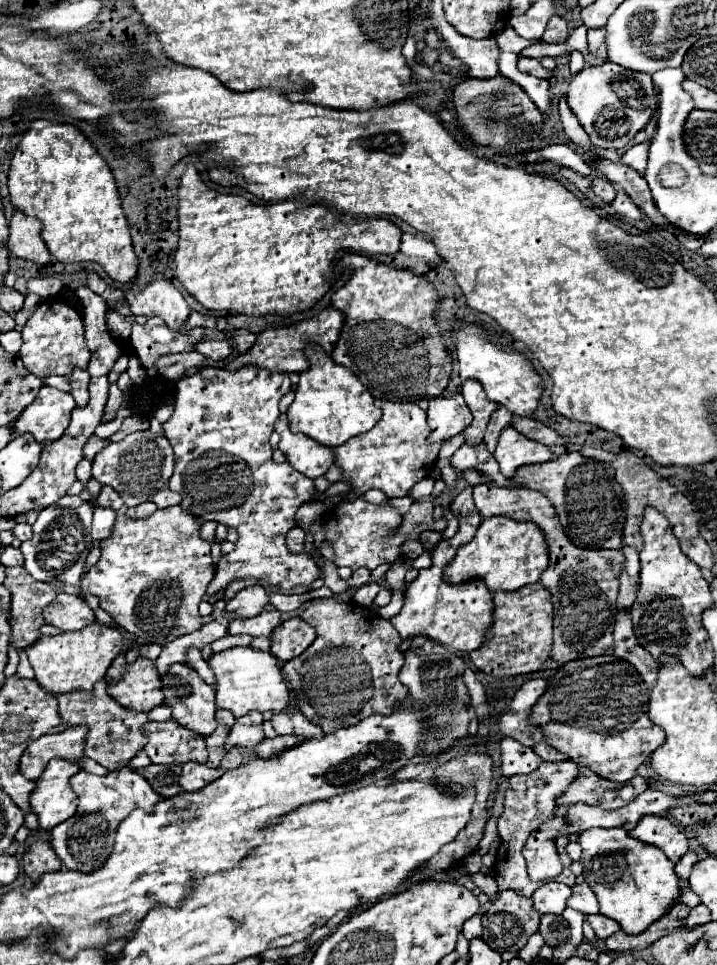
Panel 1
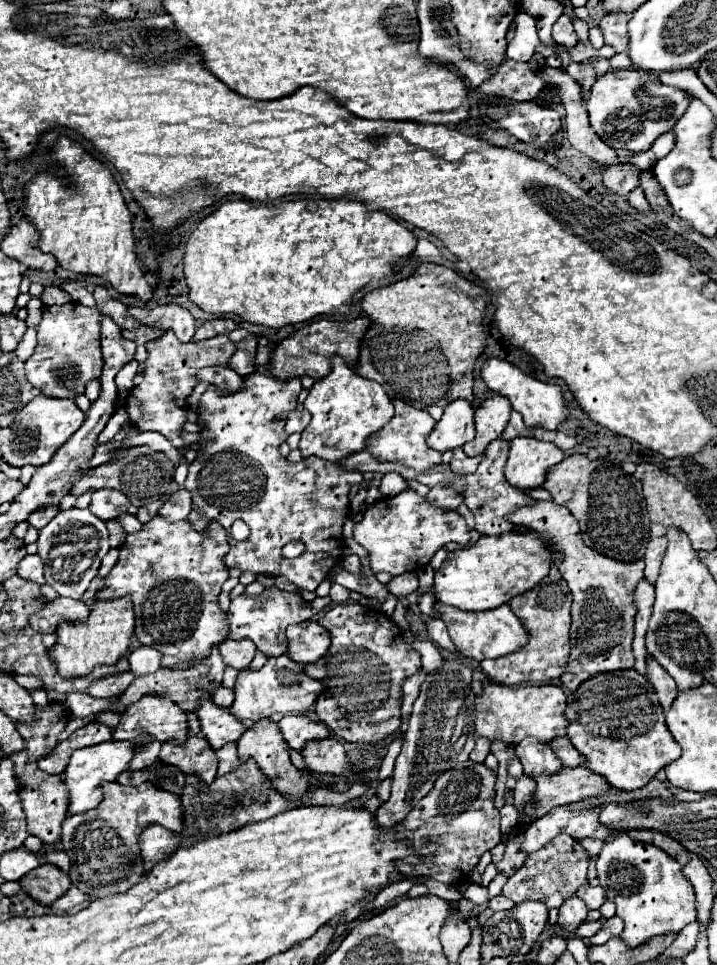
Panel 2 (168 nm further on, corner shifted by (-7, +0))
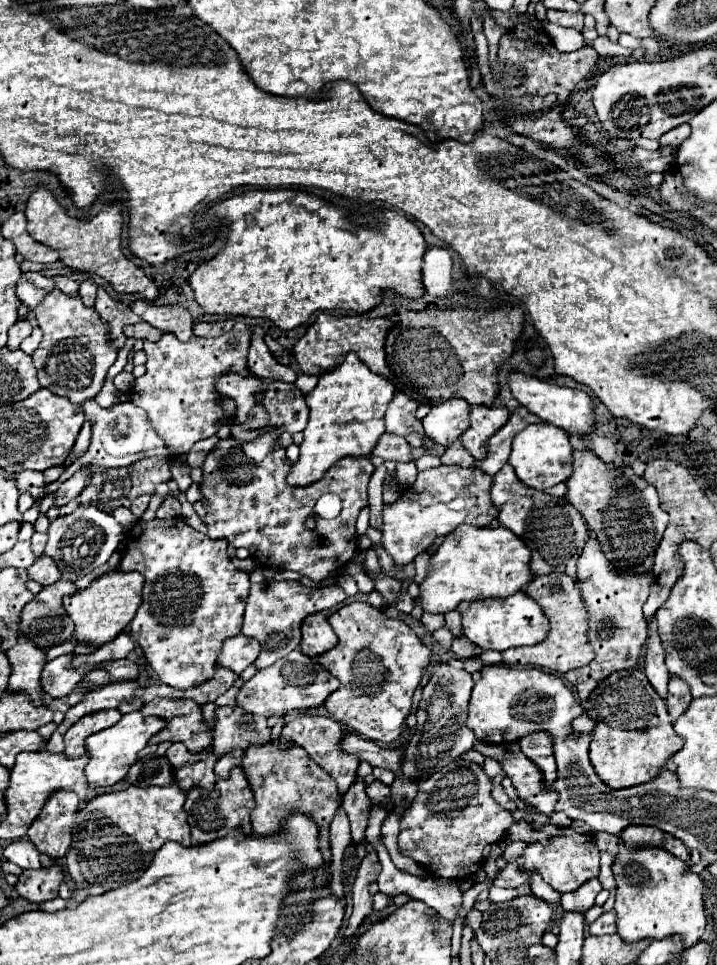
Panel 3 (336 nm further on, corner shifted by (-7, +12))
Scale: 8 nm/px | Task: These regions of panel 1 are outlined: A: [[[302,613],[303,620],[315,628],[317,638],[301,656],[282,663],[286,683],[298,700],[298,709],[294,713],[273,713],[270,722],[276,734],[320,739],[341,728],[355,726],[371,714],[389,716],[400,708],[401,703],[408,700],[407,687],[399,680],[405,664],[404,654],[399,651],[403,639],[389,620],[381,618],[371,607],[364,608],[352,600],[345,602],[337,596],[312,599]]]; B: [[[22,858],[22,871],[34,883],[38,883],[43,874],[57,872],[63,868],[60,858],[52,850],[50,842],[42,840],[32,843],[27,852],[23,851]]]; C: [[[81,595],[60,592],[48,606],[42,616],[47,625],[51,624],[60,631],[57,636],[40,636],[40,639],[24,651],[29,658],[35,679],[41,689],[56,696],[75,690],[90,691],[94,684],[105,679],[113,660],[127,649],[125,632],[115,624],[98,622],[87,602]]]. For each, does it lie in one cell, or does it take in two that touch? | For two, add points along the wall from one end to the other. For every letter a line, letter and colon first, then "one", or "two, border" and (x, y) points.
A: two, border (297, 710), (317, 724), (324, 734)
B: one
C: two, border (95, 621), (78, 630), (60, 632)

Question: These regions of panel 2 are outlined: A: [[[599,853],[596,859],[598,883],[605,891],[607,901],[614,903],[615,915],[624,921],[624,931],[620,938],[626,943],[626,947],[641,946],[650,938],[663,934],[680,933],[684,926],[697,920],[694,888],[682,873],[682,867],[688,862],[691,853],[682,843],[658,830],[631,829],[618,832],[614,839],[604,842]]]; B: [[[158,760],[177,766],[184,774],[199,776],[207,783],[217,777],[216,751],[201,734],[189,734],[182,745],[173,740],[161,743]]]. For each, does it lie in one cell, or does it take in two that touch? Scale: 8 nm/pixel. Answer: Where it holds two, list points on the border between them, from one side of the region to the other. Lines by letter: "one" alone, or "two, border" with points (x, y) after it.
A: two, border (627, 831), (635, 840), (650, 843), (663, 849), (683, 866)
B: one

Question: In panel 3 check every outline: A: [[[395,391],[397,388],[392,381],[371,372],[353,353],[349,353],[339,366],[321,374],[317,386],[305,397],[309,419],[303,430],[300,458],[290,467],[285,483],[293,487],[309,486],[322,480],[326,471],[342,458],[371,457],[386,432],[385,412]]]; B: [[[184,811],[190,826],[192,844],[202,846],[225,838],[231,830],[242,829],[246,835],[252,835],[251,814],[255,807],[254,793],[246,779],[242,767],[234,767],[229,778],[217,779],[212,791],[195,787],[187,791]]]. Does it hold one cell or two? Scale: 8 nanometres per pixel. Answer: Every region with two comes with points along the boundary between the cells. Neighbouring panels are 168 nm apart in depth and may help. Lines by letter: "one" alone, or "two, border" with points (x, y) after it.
A: one
B: one

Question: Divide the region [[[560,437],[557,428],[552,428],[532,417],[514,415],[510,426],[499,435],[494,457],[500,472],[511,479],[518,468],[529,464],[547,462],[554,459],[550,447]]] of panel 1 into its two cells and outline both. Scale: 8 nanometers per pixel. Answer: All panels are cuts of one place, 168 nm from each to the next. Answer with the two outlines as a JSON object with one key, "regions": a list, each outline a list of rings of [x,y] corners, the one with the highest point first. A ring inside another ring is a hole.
{"regions":[[[[514,415],[511,420],[511,426],[525,435],[526,438],[541,442],[547,447],[552,447],[560,437],[557,428],[552,428],[542,422],[538,422],[532,417],[519,417]]],[[[511,425],[504,428],[499,435],[496,450],[493,453],[499,463],[500,472],[508,479],[513,478],[521,466],[554,459],[550,447],[526,438]]]]}

